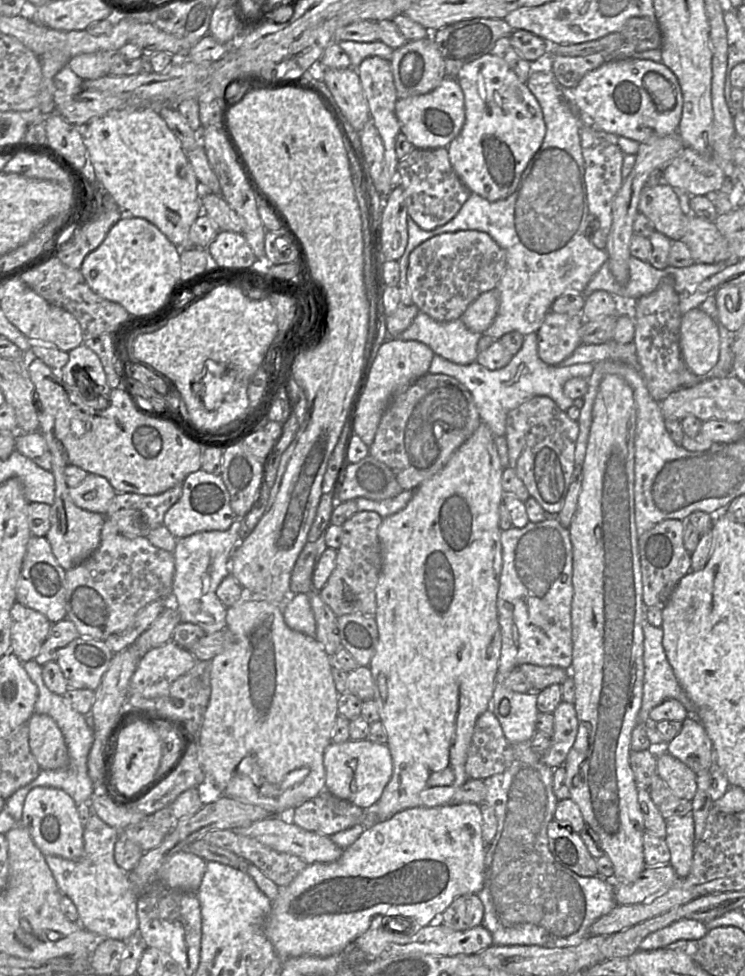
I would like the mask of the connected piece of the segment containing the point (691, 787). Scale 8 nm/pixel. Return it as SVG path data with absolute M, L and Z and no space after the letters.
M667 751L657 755L656 773L679 798L692 801L696 791L696 773Z

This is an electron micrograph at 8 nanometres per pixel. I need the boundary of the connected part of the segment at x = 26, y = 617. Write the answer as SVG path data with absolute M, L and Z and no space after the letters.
M17 601L11 607L10 616L10 652L23 663L33 660L47 638L52 623L40 612Z

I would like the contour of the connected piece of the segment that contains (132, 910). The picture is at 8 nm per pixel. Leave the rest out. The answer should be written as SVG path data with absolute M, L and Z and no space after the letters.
M93 814L84 826L83 855L77 860L59 856L45 856L48 867L61 893L69 897L78 911L78 923L98 937L126 941L138 933L136 888L130 883L128 873L114 859L114 846L120 831Z

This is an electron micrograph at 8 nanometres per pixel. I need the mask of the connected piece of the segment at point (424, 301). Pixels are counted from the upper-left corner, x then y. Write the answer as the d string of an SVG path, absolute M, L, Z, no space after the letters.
M463 230L434 236L409 256L407 281L413 304L440 322L459 319L480 294L497 287L505 267L504 250L485 232Z

